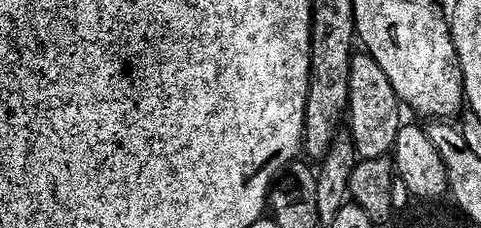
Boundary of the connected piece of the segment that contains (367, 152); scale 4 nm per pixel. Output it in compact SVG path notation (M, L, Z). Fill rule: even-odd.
M367 52L353 53L348 73L346 130L348 128L347 133L361 159L382 158L391 151L402 125L400 110L402 103L396 97L390 80L386 80L386 72L378 68L378 60L374 60Z

